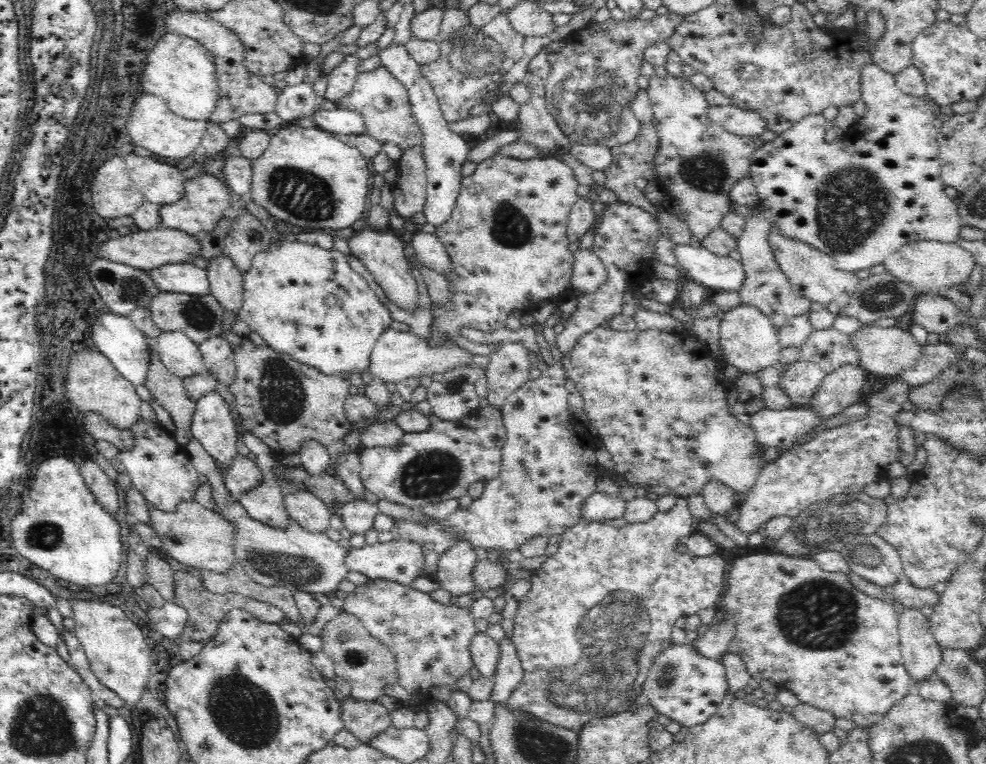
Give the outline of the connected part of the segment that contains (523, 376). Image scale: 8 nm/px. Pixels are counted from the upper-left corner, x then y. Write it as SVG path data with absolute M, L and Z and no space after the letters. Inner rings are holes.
M502 341L489 355L485 370L489 392L489 405L501 409L506 398L530 380L530 369L537 358L520 342Z

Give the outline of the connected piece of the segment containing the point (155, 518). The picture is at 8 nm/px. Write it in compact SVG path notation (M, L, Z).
M194 500L182 501L174 512L151 506L150 524L162 542L162 550L182 564L224 574L237 563L234 551L236 525L218 511L205 508Z

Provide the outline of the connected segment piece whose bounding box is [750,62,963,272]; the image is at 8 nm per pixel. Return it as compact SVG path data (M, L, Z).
M873 62L862 68L861 74L861 99L865 102L866 112L859 117L858 124L847 128L847 133L832 143L824 141L827 123L822 113L805 116L802 120L794 123L789 129L778 134L773 141L764 143L752 156L750 160L750 174L757 188L761 204L768 208L771 221L778 227L782 235L790 239L798 239L802 243L810 244L812 247L834 257L838 270L852 271L872 268L879 264L888 254L898 252L902 245L917 240L951 242L956 243L960 238L963 222L959 215L957 199L950 199L944 192L945 186L941 179L941 162L939 159L940 148L937 136L939 129L934 127L937 116L930 110L926 103L926 97L910 96L902 92L895 83L895 76L885 72Z

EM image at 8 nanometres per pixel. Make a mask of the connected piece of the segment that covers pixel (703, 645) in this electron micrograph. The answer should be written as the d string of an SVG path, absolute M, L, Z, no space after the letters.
M724 618L716 626L710 627L705 634L690 637L693 647L708 658L719 659L728 652L732 637L735 635L735 620Z

